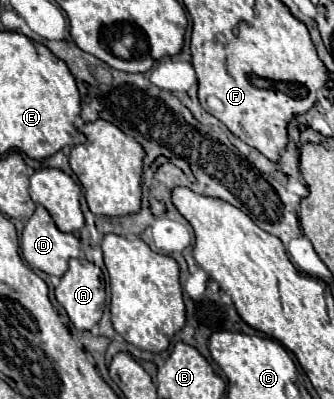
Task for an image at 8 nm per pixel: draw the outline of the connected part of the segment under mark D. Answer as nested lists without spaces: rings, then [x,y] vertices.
[[[37,205],[33,217],[25,223],[25,229],[23,229],[23,235],[21,235],[21,251],[23,251],[25,261],[33,269],[41,269],[51,277],[61,277],[67,271],[67,261],[71,257],[81,255],[81,241],[73,233],[59,231],[57,225],[53,223],[49,211],[43,205]]]

